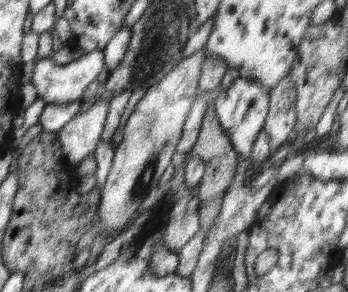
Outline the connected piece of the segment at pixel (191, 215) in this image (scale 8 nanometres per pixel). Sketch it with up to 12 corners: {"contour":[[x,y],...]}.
{"contour":[[187,154],[171,157],[171,208],[162,240],[178,252],[200,230],[200,199],[184,182]]}

